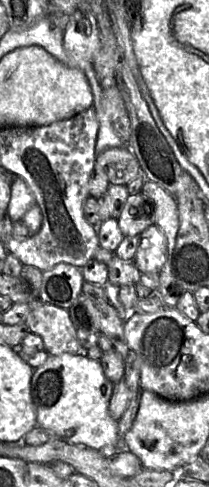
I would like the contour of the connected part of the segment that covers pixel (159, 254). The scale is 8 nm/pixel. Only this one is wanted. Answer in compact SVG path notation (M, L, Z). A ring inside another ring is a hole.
M151 225L140 234L134 263L141 273L158 273L167 260L167 239L163 231Z

